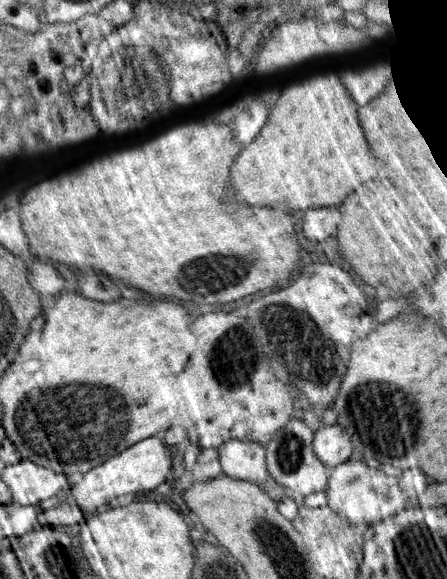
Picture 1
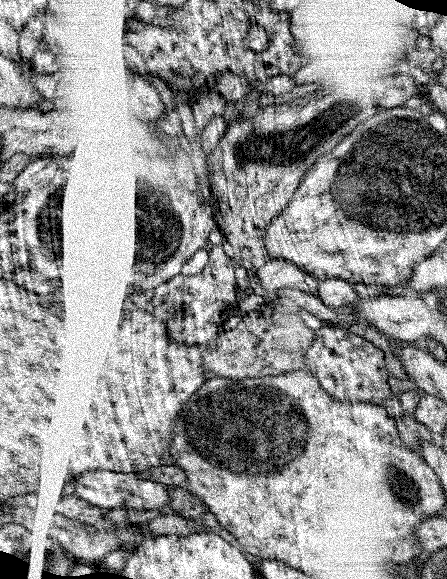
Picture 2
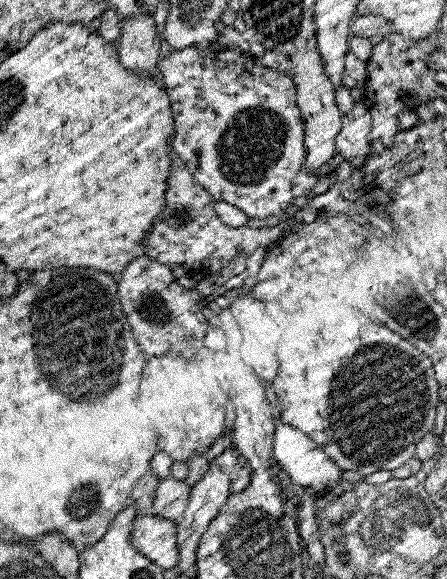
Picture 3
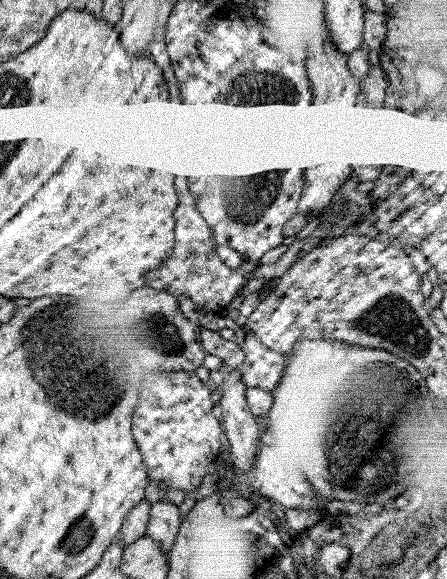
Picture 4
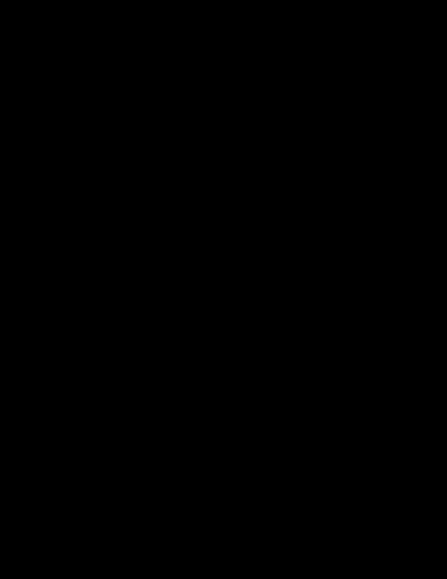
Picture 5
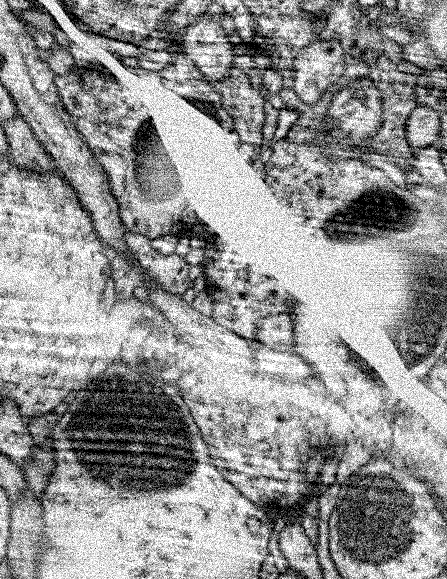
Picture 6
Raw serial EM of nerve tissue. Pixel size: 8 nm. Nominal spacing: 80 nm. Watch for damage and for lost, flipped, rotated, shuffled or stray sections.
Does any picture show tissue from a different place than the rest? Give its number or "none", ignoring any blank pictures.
1

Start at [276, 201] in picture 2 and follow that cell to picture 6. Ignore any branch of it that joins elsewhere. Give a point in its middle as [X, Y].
[309, 211]

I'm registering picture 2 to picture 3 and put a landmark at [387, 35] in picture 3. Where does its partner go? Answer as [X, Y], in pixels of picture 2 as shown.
[41, 38]

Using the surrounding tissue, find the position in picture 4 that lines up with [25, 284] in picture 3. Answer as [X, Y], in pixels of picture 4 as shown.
[21, 303]

